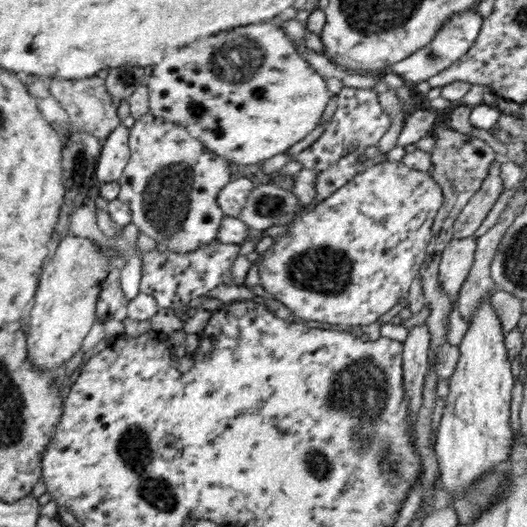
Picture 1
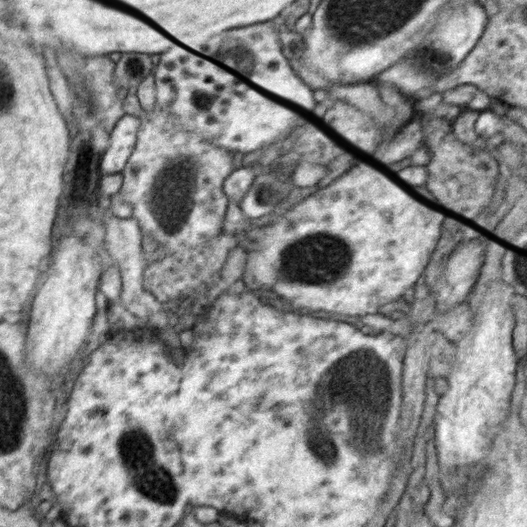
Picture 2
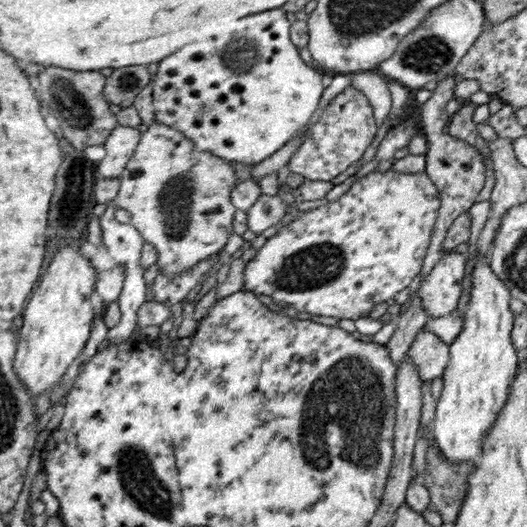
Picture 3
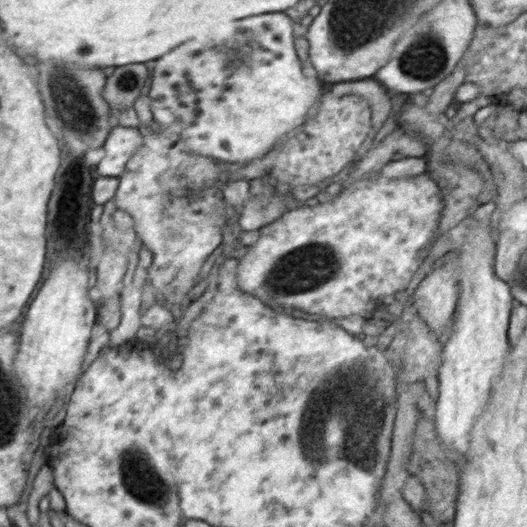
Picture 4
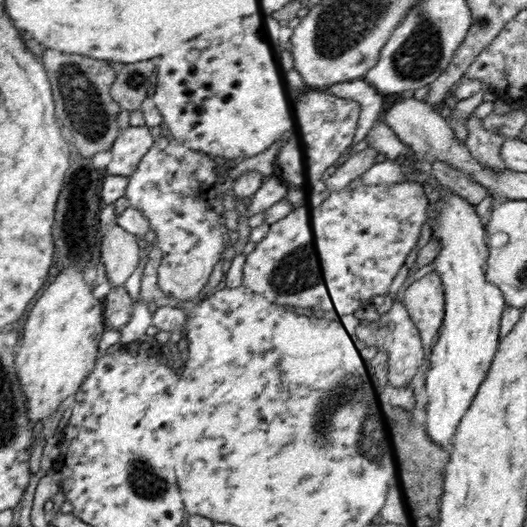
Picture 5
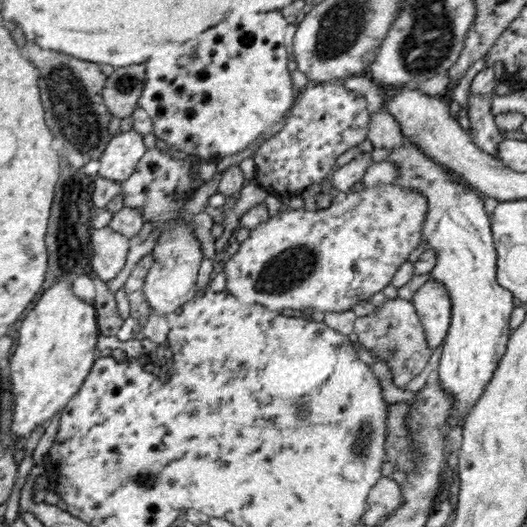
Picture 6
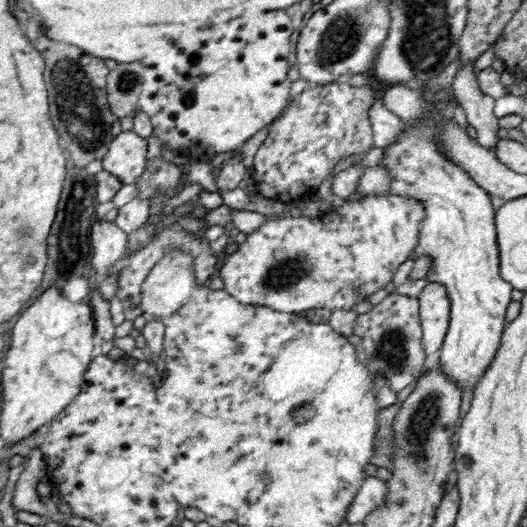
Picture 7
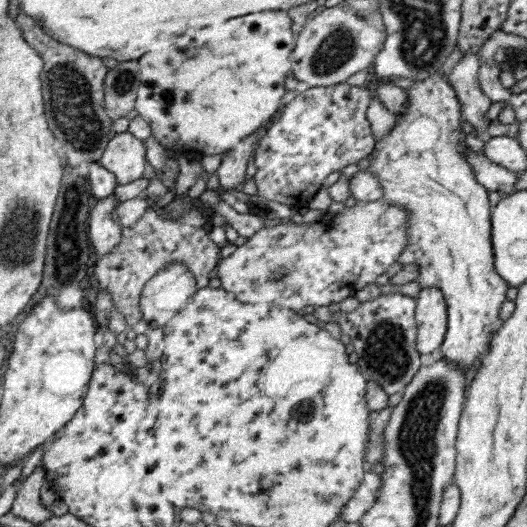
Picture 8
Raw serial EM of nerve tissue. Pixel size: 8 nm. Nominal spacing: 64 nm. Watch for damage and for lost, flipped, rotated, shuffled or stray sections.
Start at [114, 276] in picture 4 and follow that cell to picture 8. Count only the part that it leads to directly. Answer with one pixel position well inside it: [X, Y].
[105, 234]

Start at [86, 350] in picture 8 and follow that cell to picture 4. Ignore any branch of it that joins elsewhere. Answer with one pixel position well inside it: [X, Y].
[57, 332]

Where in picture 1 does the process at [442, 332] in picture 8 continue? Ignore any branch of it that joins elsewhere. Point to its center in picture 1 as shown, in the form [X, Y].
[458, 257]

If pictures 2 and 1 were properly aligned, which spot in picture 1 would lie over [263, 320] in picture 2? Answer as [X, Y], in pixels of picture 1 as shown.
[268, 327]

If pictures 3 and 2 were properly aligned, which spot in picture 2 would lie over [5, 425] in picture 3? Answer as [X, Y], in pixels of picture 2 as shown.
[10, 425]

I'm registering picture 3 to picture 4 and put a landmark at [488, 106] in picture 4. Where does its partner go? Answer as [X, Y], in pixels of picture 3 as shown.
[489, 102]

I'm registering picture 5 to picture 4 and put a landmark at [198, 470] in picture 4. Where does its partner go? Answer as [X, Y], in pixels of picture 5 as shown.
[202, 468]

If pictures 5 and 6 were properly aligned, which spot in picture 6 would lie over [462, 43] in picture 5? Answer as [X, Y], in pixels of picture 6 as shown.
[474, 35]

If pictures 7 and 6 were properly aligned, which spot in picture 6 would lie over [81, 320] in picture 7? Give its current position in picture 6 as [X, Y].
[85, 323]

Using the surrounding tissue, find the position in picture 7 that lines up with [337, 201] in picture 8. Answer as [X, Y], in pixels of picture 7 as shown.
[336, 201]

